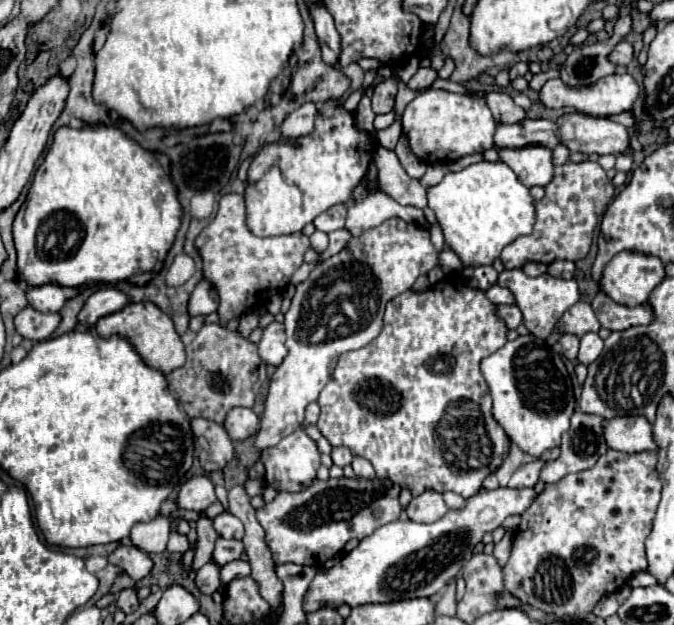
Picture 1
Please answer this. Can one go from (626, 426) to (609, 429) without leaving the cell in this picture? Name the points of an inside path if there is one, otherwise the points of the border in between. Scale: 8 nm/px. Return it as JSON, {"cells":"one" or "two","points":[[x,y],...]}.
{"cells":"one","points":[[617,426]]}

